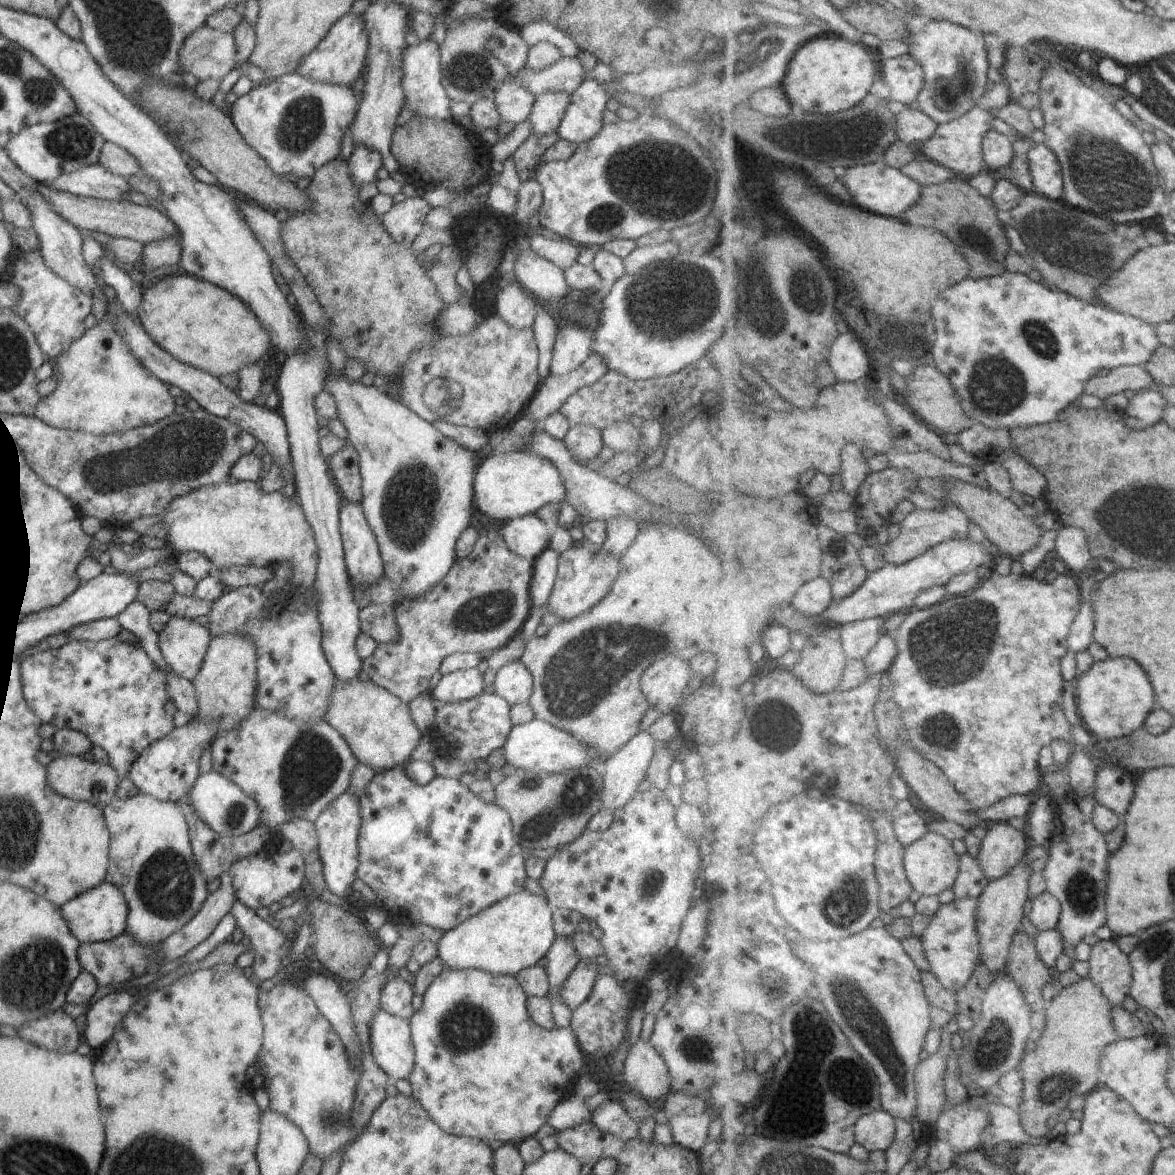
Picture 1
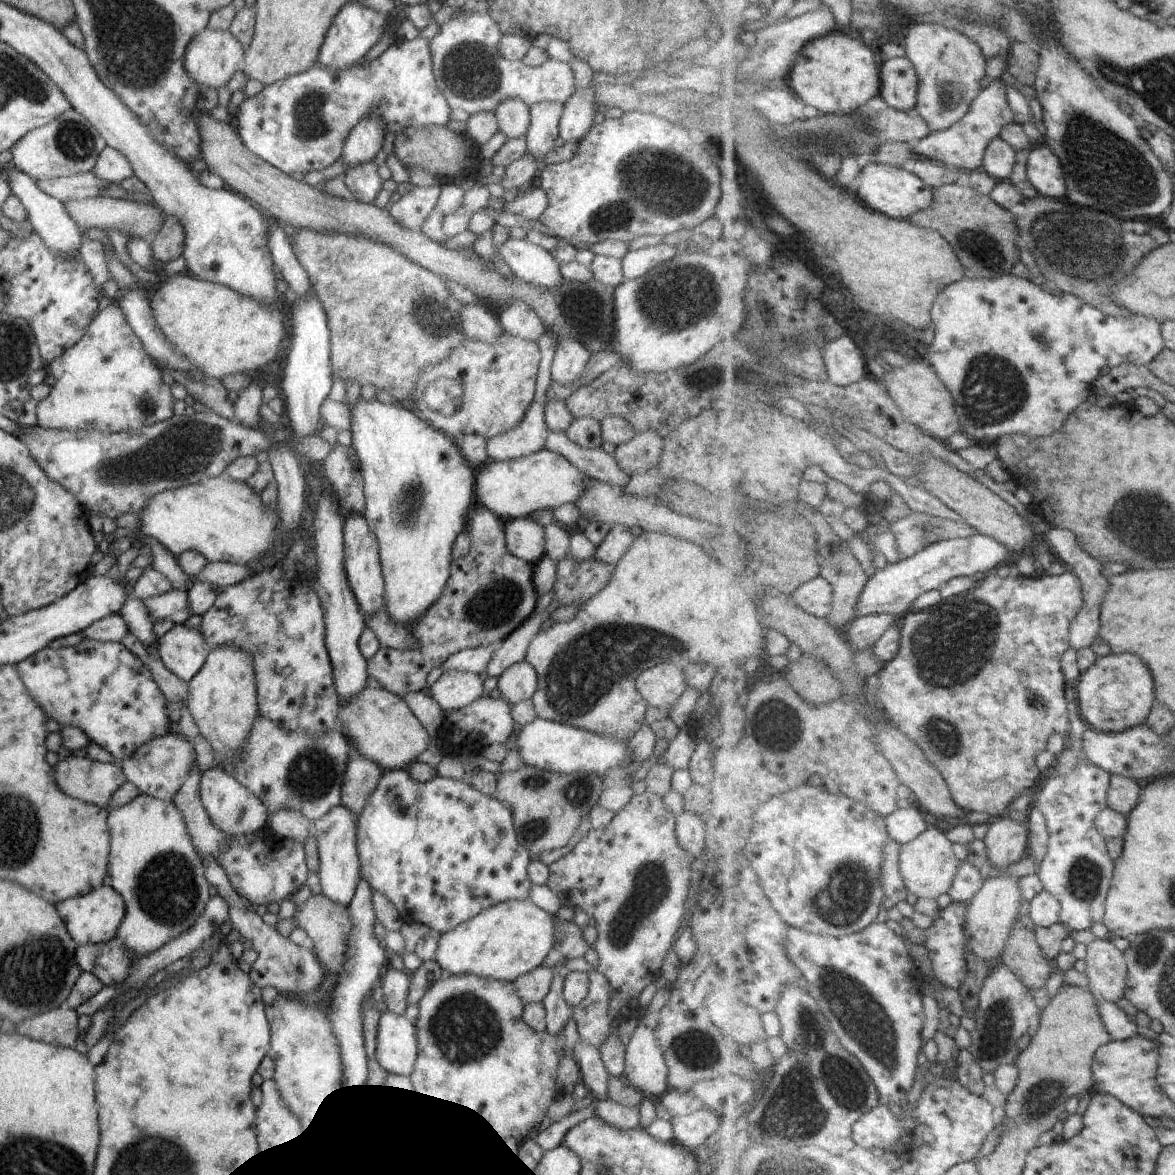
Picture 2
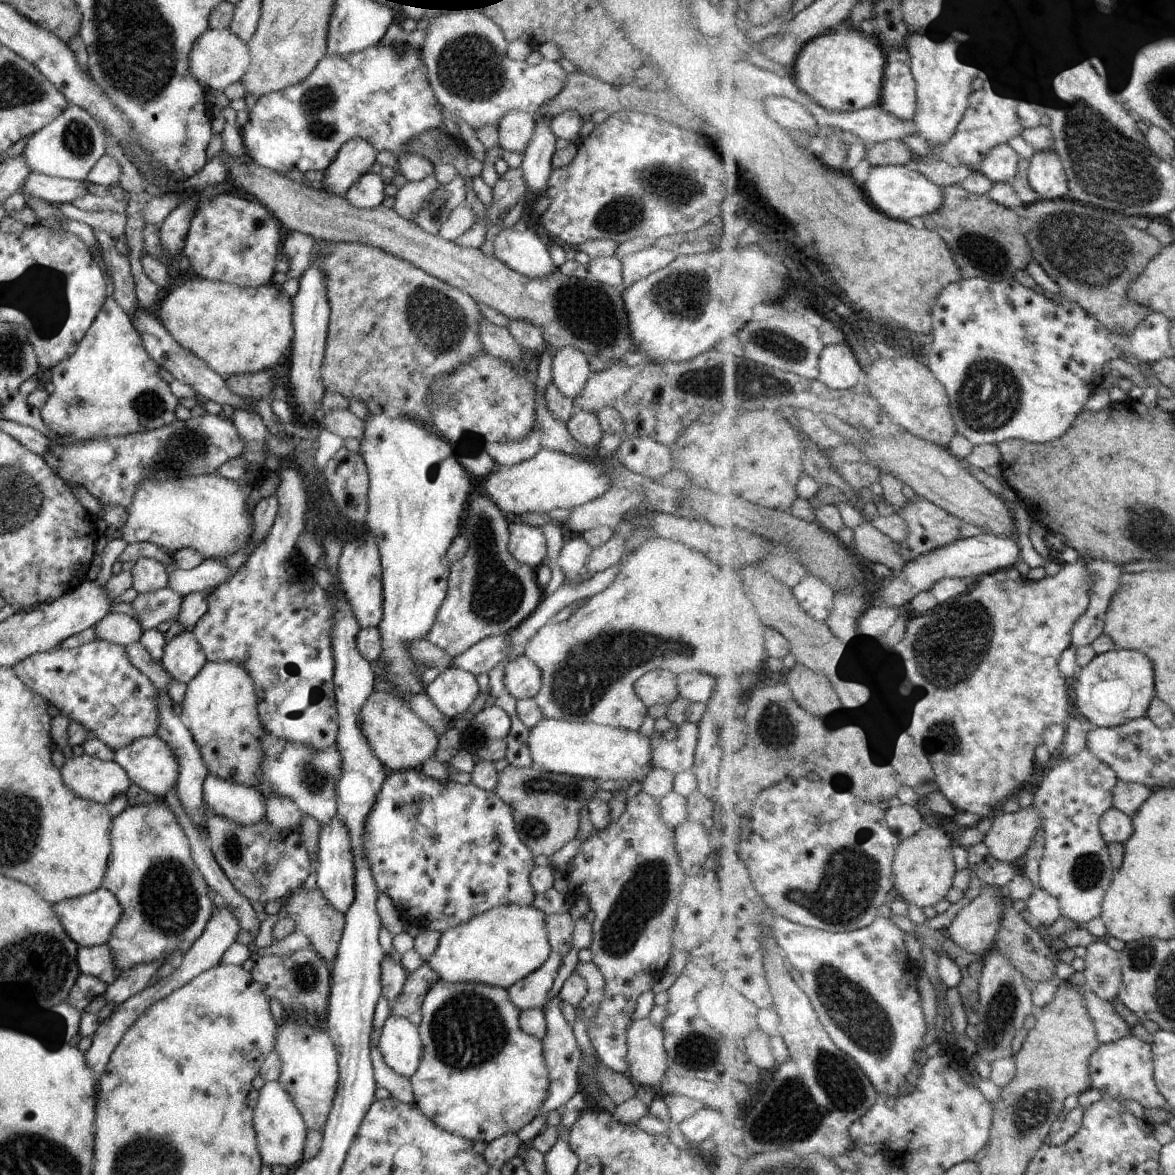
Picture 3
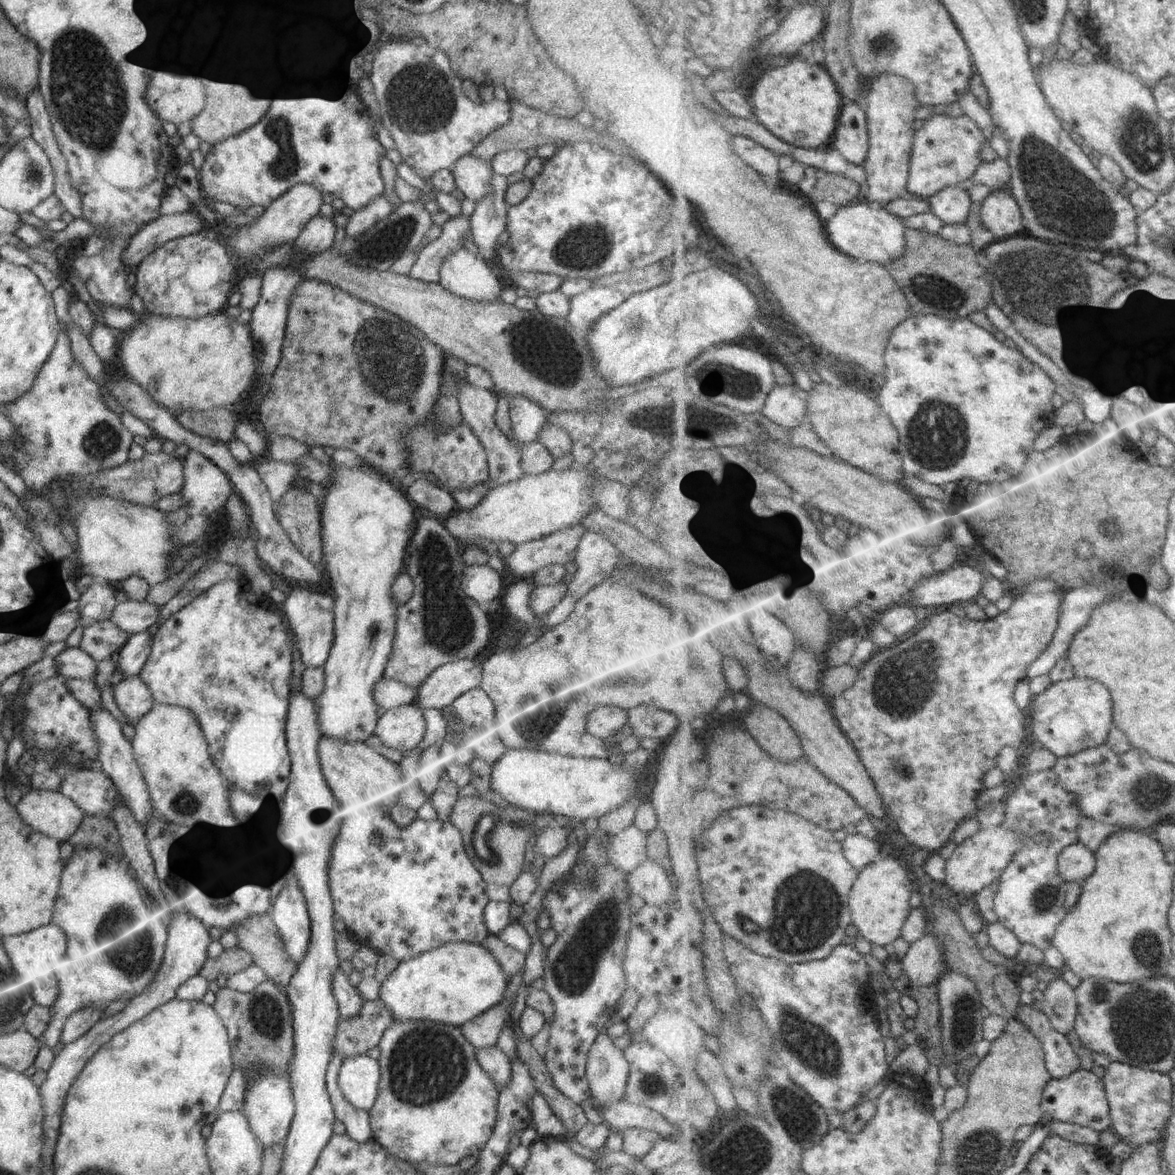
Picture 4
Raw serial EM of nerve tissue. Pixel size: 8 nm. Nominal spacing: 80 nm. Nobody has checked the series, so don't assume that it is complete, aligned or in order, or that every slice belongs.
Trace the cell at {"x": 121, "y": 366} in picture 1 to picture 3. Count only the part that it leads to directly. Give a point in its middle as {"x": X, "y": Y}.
{"x": 110, "y": 388}

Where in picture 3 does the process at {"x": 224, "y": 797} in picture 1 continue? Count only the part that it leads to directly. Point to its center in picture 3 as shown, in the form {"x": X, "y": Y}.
{"x": 245, "y": 805}

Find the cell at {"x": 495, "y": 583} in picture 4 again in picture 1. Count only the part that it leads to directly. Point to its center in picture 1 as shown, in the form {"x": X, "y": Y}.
{"x": 527, "y": 536}

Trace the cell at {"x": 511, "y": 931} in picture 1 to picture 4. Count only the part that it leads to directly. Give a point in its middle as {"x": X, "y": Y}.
{"x": 449, "y": 986}

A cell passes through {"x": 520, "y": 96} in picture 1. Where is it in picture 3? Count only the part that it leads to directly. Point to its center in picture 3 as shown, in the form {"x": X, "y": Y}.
{"x": 515, "y": 129}

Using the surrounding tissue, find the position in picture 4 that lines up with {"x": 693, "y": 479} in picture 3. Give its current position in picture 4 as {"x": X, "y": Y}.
{"x": 644, "y": 514}

